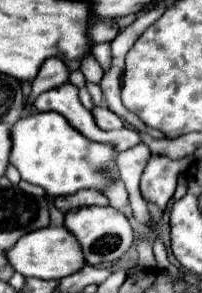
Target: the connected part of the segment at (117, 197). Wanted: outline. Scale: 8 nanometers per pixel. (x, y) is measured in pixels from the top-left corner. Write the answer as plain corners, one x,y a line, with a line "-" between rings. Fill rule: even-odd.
116,180
116,182
114,182
110,188
106,188
104,192
106,192
106,196
108,196
112,208
120,210
122,206
128,206
128,192
126,192
122,180

